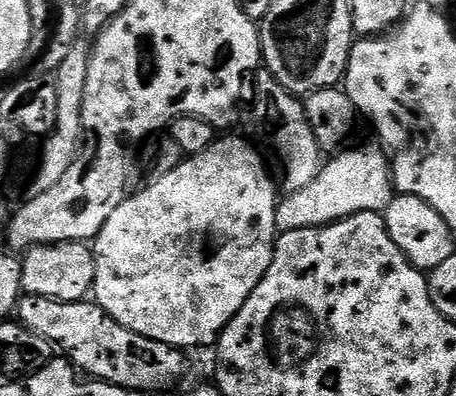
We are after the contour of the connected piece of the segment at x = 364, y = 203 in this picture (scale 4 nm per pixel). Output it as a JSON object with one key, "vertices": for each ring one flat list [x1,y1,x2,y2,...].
{"vertices":[[346,147,336,153,330,159,333,161,330,164,328,161,322,167,321,173,315,178,315,182,311,182,311,186,303,186,303,190,288,193,278,203,275,214,278,233,304,228,321,228,324,224,334,224,336,220,360,212,384,213,395,195,389,160,380,147,353,147]]}

